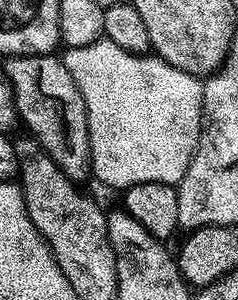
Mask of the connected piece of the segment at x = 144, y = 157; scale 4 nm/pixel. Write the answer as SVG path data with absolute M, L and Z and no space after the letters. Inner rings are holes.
M104 37L91 45L68 48L63 58L75 85L79 85L83 101L89 99L87 111L101 115L101 147L117 147L117 179L129 179L129 187L135 185L133 179L139 179L142 183L180 183L191 165L201 136L202 80L183 69L175 69L170 63L164 63L156 54L128 55L119 49L119 45Z

